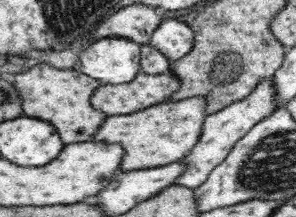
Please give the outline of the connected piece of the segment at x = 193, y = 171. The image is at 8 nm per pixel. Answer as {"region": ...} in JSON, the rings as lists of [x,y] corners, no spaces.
{"region":[[[267,78],[260,81],[255,86],[255,89],[241,101],[235,101],[231,103],[229,107],[213,112],[205,117],[205,123],[203,123],[203,131],[201,131],[201,137],[199,141],[193,145],[191,153],[185,155],[179,162],[185,164],[185,173],[181,173],[175,184],[182,185],[191,189],[203,185],[207,181],[207,177],[214,167],[217,167],[219,163],[223,163],[223,160],[229,155],[229,151],[233,145],[247,133],[253,125],[257,125],[259,121],[267,119],[271,113],[275,113],[277,110],[277,94],[275,94],[275,86],[273,86],[273,78]]]}

